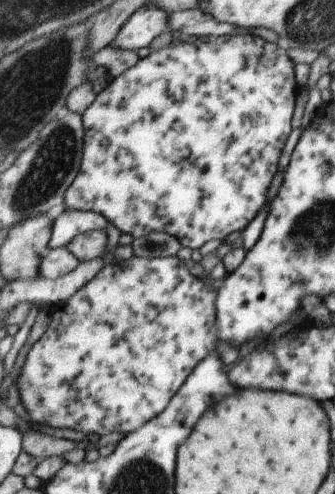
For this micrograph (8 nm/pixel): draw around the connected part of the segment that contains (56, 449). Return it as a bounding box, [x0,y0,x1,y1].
[24,429,77,463]

